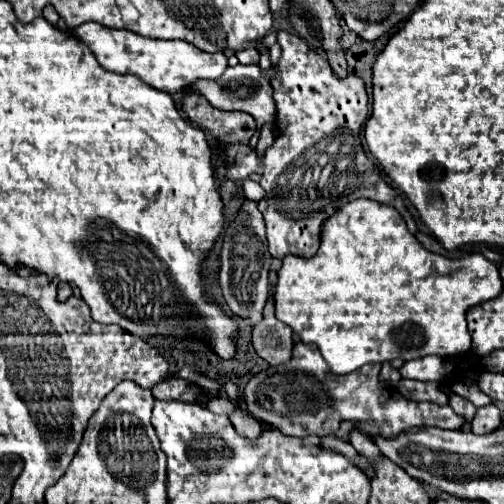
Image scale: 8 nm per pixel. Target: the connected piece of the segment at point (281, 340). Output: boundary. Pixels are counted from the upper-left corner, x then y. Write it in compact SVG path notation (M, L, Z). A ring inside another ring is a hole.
M276 273L270 275L270 297L264 307L264 319L254 327L252 331L252 341L256 353L268 361L270 365L280 365L286 363L292 355L292 329L286 327L282 321L274 317L274 301L272 301L272 291L276 283Z

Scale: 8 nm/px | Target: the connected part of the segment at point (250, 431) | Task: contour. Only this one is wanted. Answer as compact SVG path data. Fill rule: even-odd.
M232 413L230 415L230 421L234 425L234 429L248 441L254 441L260 437L260 423L256 419L252 419L250 415L244 415L244 413Z

